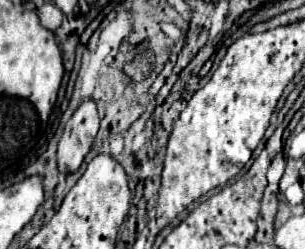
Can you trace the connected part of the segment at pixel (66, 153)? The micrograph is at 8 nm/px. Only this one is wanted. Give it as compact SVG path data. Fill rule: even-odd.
M92 100L82 102L82 106L74 112L70 122L66 124L66 130L58 144L60 174L66 176L72 172L78 172L86 154L90 152L90 146L98 132L98 124L100 124L100 118L98 118L96 104Z

